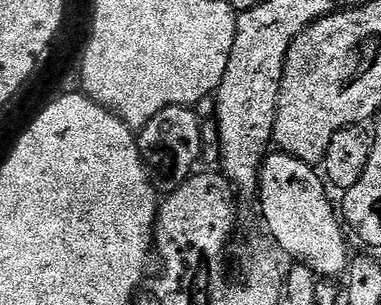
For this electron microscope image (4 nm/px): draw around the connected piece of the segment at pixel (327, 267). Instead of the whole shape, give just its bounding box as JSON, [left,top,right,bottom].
[258,150,350,277]

